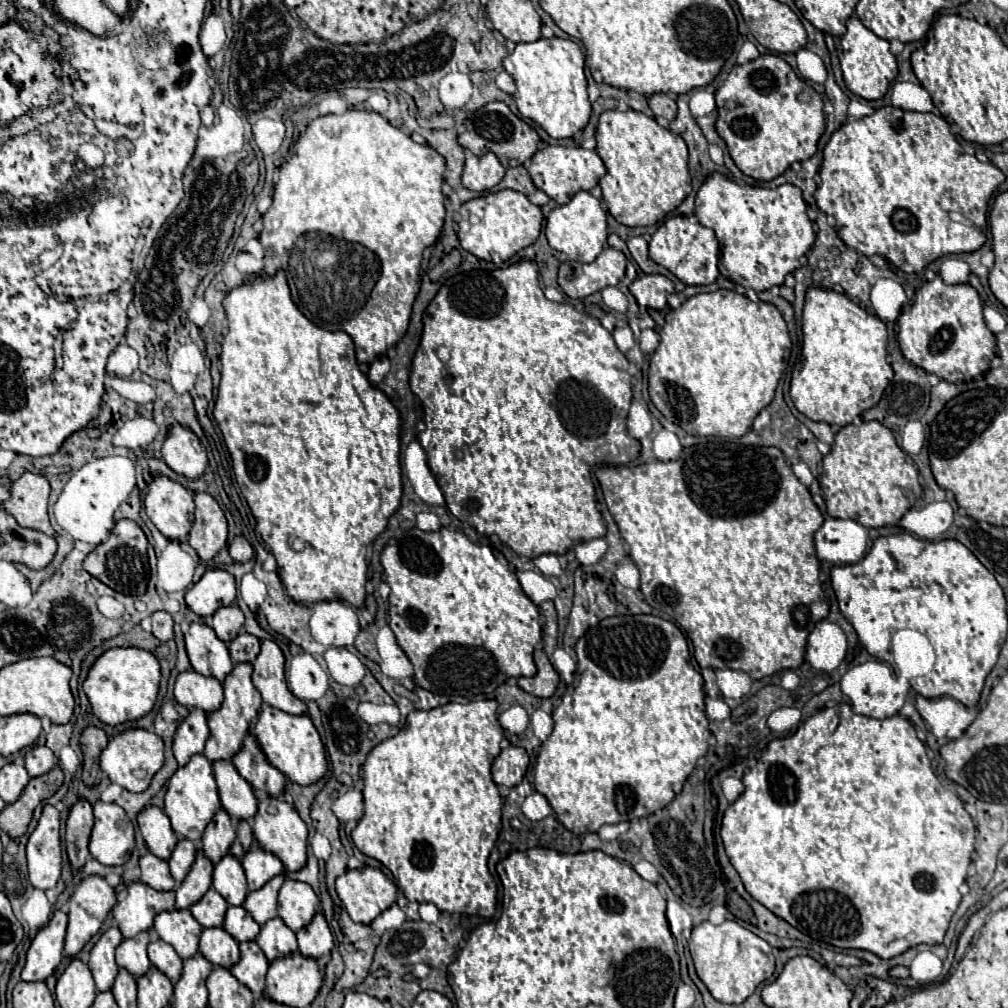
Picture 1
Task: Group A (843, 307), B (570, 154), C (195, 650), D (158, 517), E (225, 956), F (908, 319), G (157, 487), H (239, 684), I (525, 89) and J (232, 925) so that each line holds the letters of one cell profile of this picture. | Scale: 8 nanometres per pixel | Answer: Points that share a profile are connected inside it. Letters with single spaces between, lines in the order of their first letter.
A
B
C
D G
E
F
H
I
J

